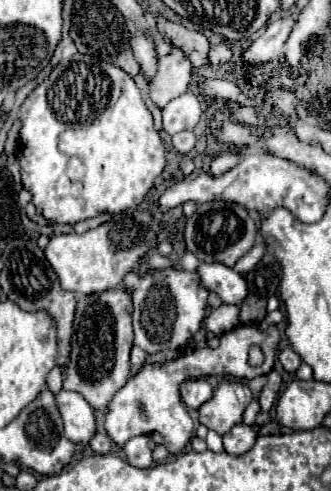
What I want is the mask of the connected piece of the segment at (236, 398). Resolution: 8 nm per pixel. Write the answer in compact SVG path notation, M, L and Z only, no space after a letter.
M241 380L221 382L213 390L213 396L199 406L199 422L209 430L217 432L219 436L223 436L235 424L241 422L243 410L251 400L253 394L247 382Z

